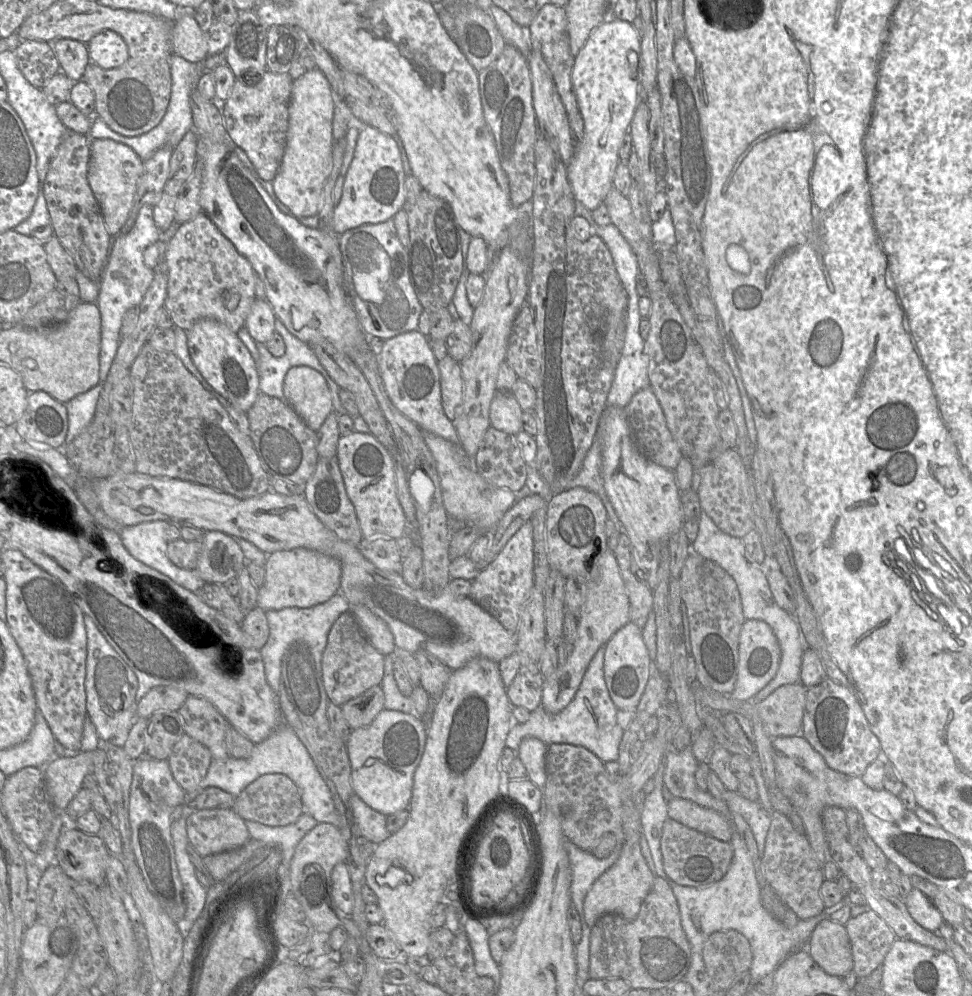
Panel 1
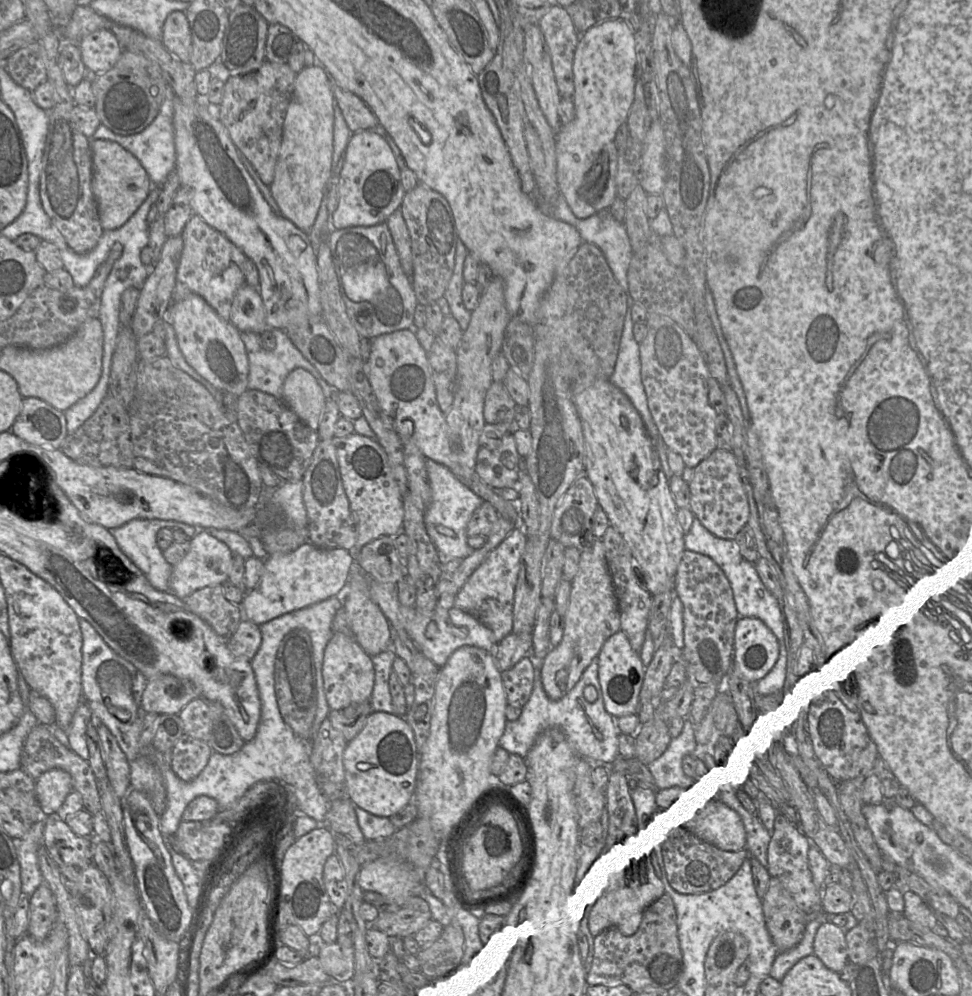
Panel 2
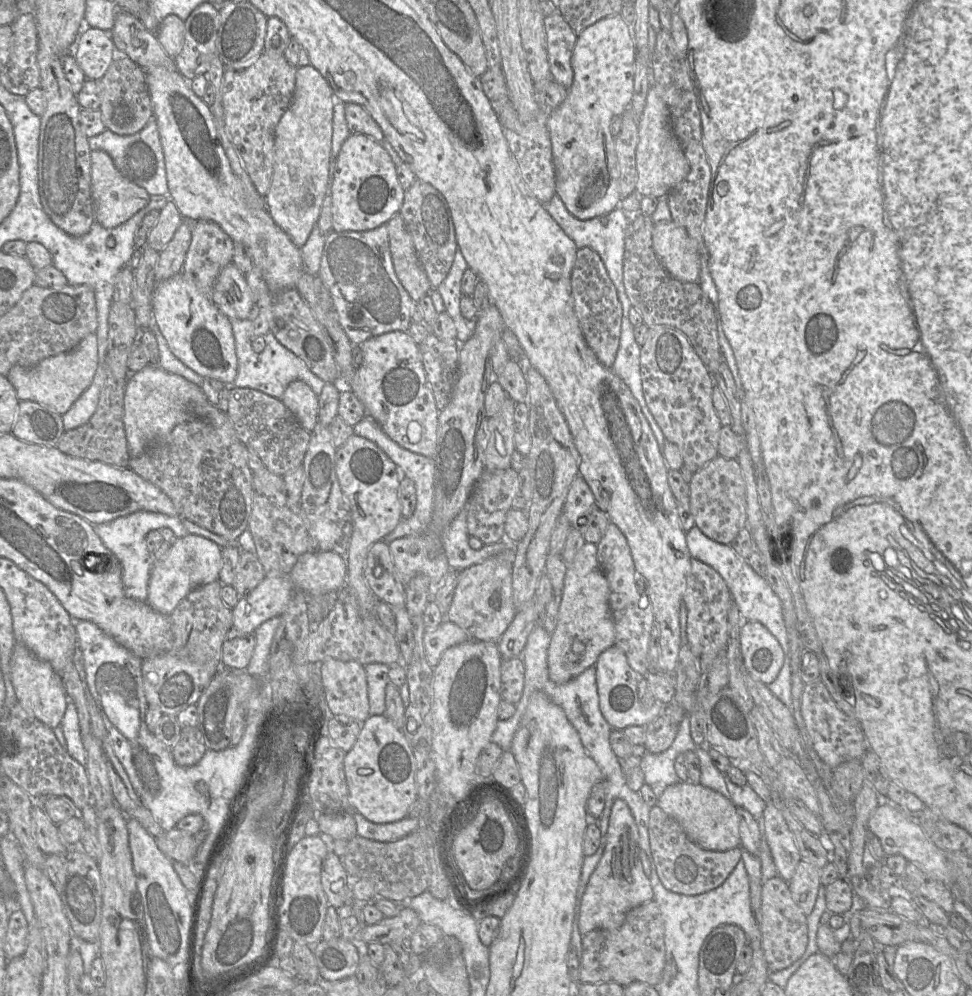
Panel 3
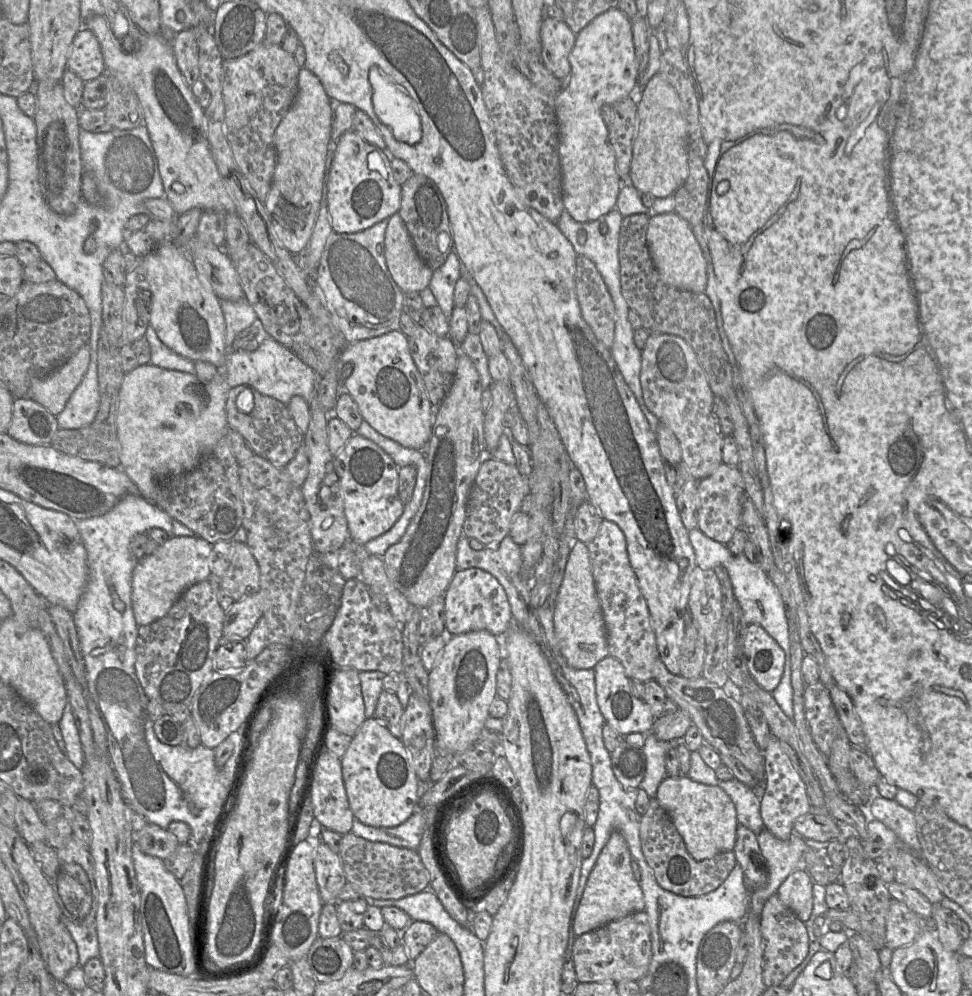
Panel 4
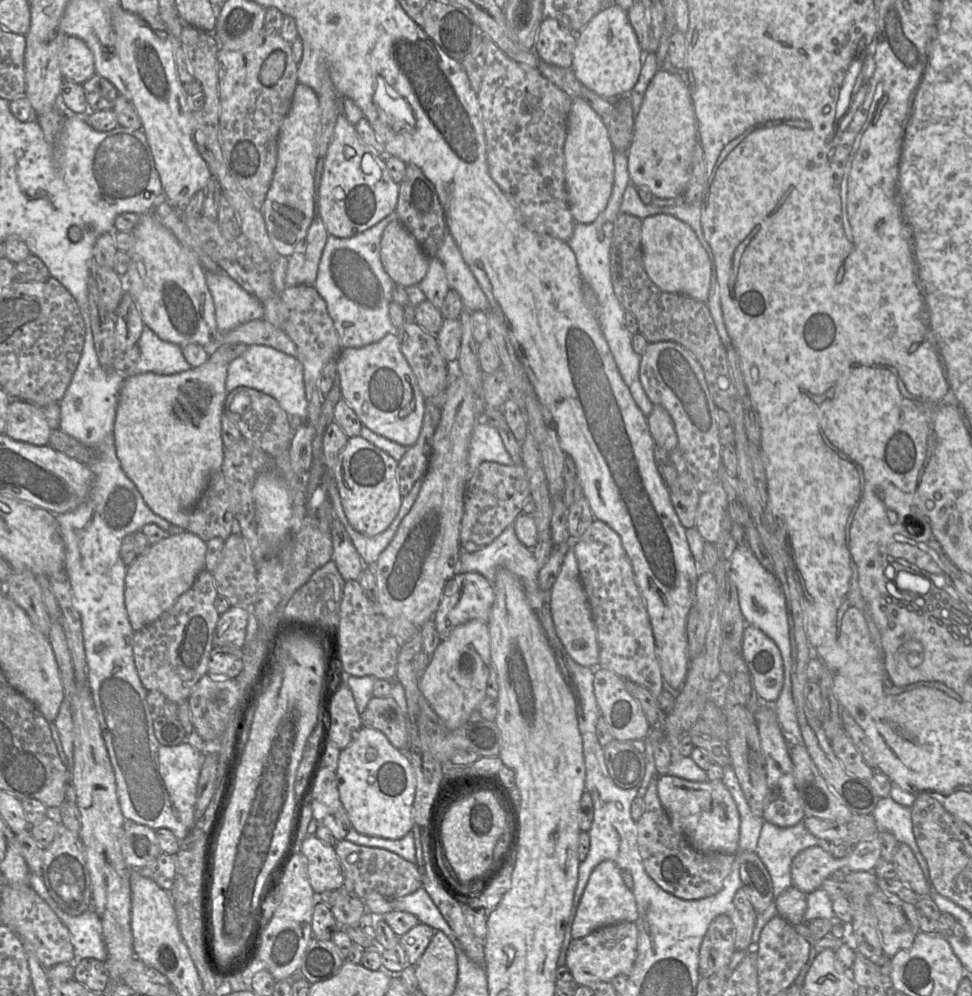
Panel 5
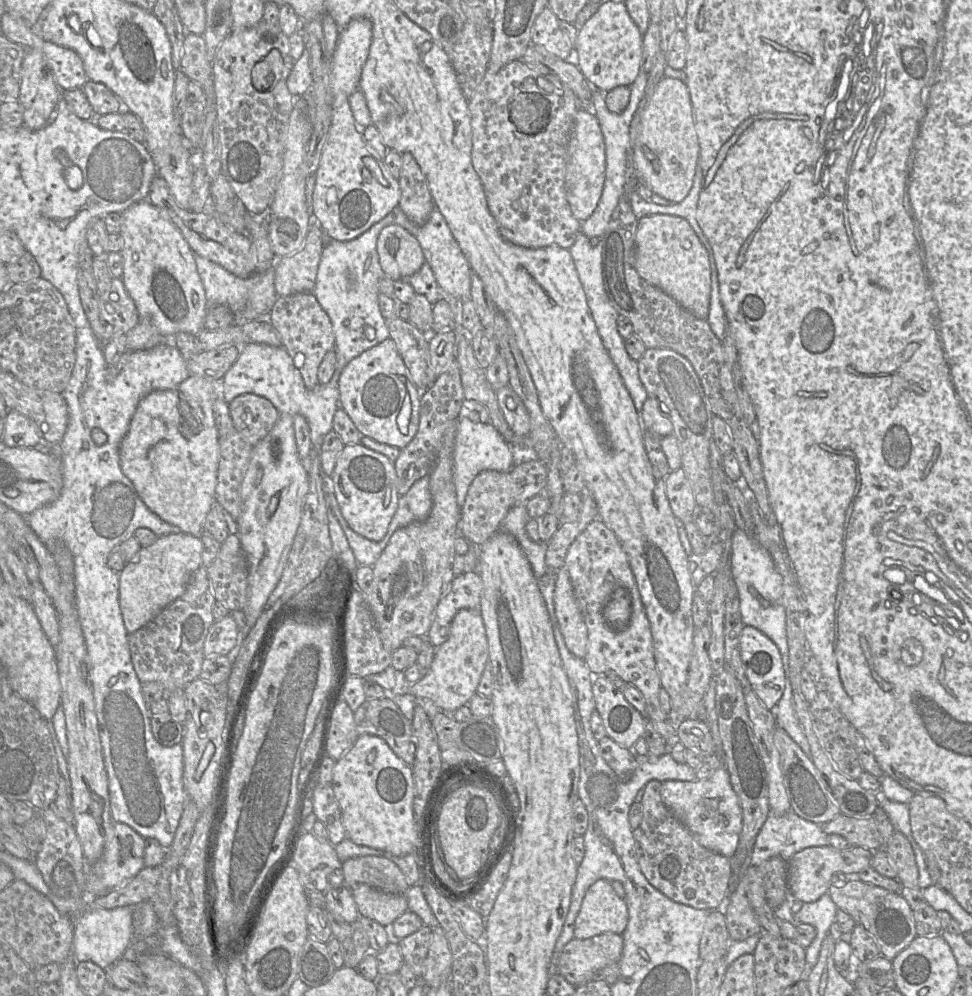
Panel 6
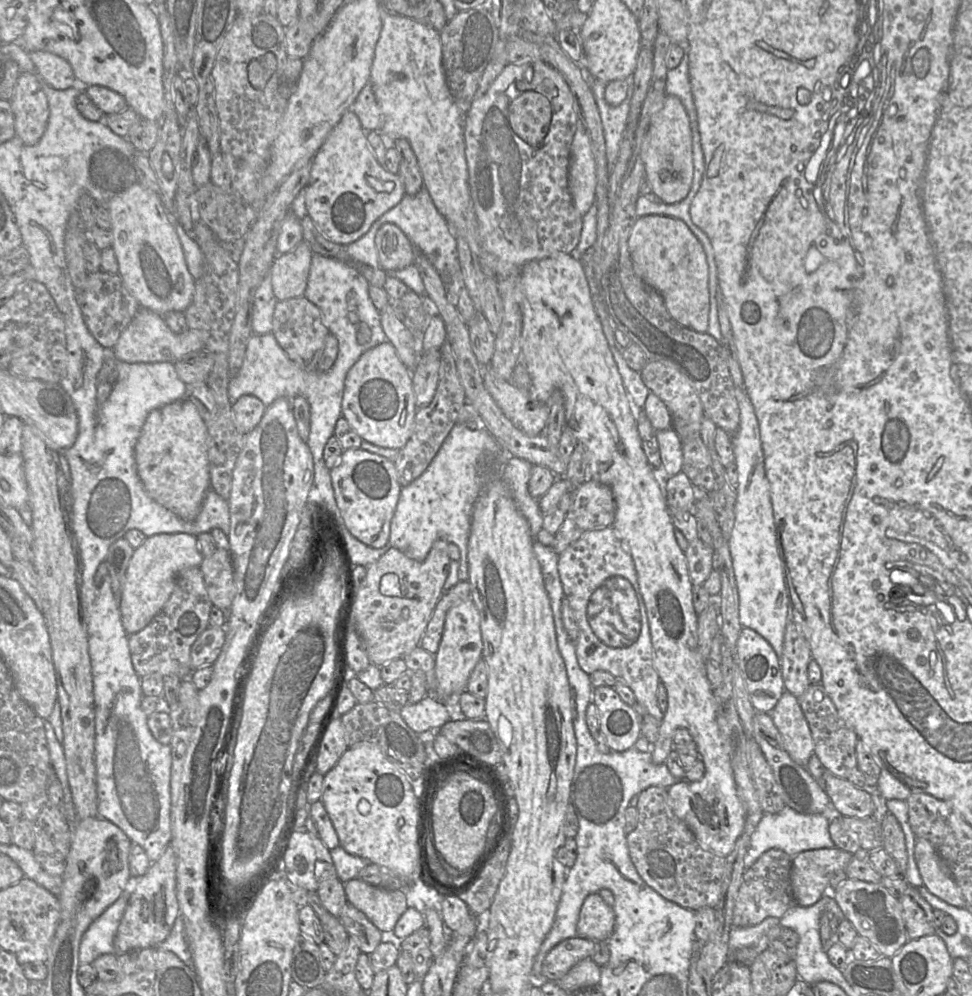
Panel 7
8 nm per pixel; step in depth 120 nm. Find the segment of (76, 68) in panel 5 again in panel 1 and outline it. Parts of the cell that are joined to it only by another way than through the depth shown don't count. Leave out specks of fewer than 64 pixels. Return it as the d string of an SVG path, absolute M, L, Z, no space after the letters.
M103 30L87 43L90 61L103 69L117 68L129 59L124 39L115 31Z

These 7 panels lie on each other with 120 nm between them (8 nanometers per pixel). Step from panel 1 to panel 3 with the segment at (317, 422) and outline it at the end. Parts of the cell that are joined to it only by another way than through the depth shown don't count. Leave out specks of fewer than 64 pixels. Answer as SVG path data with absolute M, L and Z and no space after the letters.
M290 382L281 400L306 431L314 429L318 422L318 396L305 382Z

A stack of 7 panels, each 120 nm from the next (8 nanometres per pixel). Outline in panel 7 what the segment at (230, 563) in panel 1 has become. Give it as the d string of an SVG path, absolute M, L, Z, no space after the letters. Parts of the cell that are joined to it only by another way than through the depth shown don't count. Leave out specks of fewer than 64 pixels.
M187 533L157 534L147 537L129 561L120 599L122 625L130 636L144 629L163 609L175 586L176 575L185 568L199 567L203 561L197 537Z

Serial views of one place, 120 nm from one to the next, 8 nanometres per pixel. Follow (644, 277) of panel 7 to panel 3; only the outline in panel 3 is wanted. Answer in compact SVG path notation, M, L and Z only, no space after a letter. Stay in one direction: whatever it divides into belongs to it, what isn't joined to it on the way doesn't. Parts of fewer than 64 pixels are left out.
M673 221L654 223L652 242L660 262L673 277L699 283L699 251L682 226Z

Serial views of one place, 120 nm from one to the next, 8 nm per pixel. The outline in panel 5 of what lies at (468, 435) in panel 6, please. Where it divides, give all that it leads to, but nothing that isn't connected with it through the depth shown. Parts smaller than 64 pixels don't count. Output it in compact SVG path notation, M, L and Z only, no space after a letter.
M479 416L478 422L472 430L468 448L470 477L483 462L496 462L507 466L514 465L498 429L484 422Z

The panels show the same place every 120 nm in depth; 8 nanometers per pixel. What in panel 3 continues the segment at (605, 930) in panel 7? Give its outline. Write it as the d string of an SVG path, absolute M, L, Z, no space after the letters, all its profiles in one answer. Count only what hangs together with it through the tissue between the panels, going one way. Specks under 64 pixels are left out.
M616 799L611 809L603 855L582 896L579 918L582 936L595 929L619 929L630 910L653 900L653 889L644 873L640 850L639 832L630 808L624 800Z

